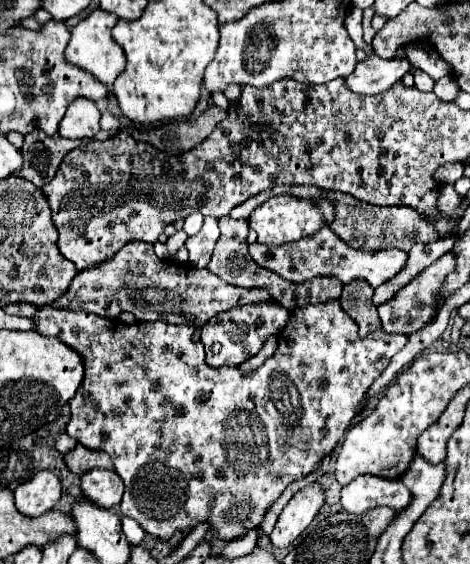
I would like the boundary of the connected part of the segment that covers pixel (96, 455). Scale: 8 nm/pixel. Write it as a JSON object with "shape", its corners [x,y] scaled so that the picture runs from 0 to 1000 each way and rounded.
{"shape":[[[164,787],[160,798],[138,805],[138,819],[143,819],[147,833],[160,837],[160,840],[181,840],[194,830],[223,830],[223,833],[240,830],[240,819],[232,816],[232,805],[223,805],[215,798],[181,794],[177,787]]]}

